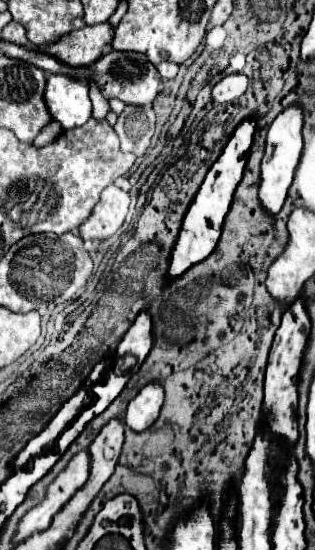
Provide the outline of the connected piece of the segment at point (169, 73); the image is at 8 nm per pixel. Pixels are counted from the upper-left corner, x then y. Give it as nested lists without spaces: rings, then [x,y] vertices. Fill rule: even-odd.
[[[170,61],[160,63],[156,69],[158,69],[158,73],[160,73],[160,77],[162,77],[164,81],[166,81],[166,79],[174,79],[176,73],[178,73],[178,65],[176,65],[176,63],[170,63]]]

